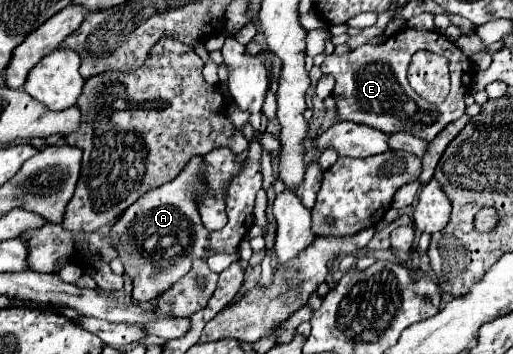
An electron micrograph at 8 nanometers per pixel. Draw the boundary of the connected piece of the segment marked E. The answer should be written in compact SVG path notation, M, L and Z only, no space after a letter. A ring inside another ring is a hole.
M402 29L396 35L392 35L388 41L380 45L362 45L360 57L370 57L362 65L360 71L348 75L348 81L336 81L334 87L334 101L338 109L340 121L354 121L354 123L366 123L370 127L376 127L386 133L414 133L420 139L432 141L450 121L456 121L458 117L464 115L466 105L464 105L464 95L468 91L468 85L472 85L474 71L468 61L468 57L452 43L444 33L438 31L418 31L418 29ZM420 51L440 51L440 55L448 57L450 61L450 71L452 71L452 89L446 97L444 103L440 105L430 105L420 95L410 89L410 83L406 79L406 69L408 69L408 59Z

